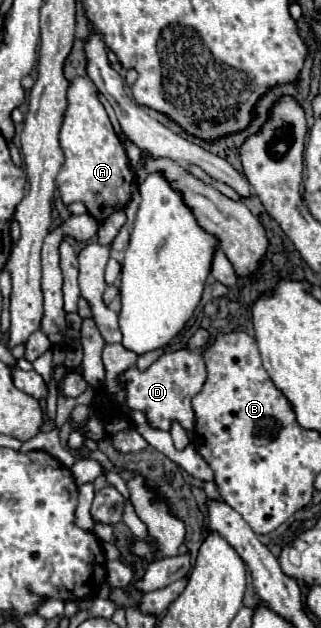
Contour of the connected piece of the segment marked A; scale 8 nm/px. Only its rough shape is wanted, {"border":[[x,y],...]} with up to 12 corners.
{"border":[[89,78],[67,88],[57,188],[97,222],[137,190]]}

